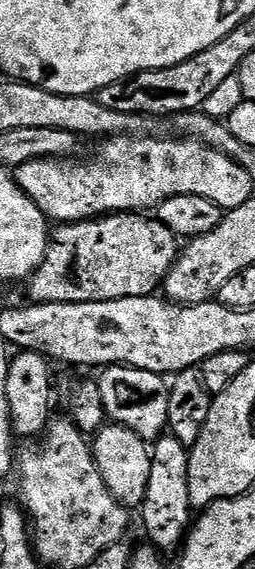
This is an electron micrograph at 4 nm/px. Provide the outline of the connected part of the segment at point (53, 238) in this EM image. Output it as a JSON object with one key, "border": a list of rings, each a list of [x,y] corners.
{"border":[[[109,213],[103,217],[83,219],[80,223],[59,224],[48,236],[48,248],[44,254],[44,260],[39,269],[27,280],[28,299],[34,303],[85,303],[86,301],[114,301],[122,297],[146,297],[155,296],[164,286],[164,278],[170,273],[170,269],[180,258],[182,250],[181,240],[162,221],[155,217],[149,217],[144,213]]]}

